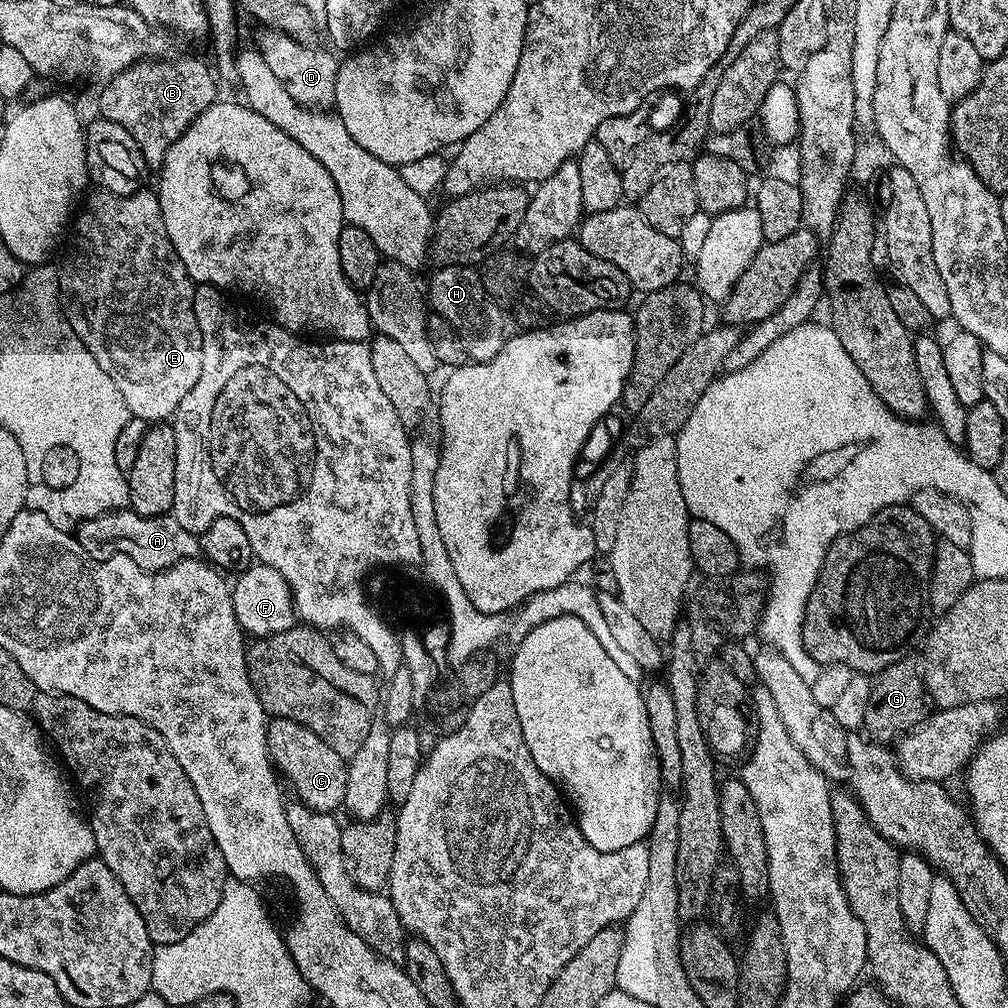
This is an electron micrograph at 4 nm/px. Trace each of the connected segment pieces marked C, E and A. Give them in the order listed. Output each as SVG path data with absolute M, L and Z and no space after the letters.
M290 718L269 719L268 755L272 757L277 773L292 783L299 803L319 812L331 813L343 805L348 765L342 757L334 754L334 750L330 750L330 746L326 746L326 742L322 742L322 738L318 738L318 734L314 734L314 730L306 730L306 726Z
M96 190L93 191L92 197L89 195L83 201L84 209L82 209L82 204L74 220L74 231L71 233L71 236L73 235L72 249L69 250L68 257L62 262L59 261L58 264L60 269L60 306L74 330L74 334L78 334L78 338L88 347L90 354L94 354L98 366L102 366L102 370L106 370L106 374L110 374L110 378L114 378L114 386L118 386L129 413L147 422L164 422L175 416L182 398L186 398L186 394L190 394L190 386L194 386L194 382L198 382L198 374L202 370L202 334L198 330L198 322L194 318L194 294L192 293L194 282L186 274L186 266L182 266L182 258L178 258L178 254L166 234L166 226L162 222L160 213L159 195L155 191L148 191L141 190L129 196L119 196L113 192Z
M131 510L103 512L94 518L82 521L74 529L76 541L95 560L105 560L111 556L134 558L138 566L147 572L160 572L174 566L180 560L190 560L201 555L197 533L182 530L172 515L139 516Z

